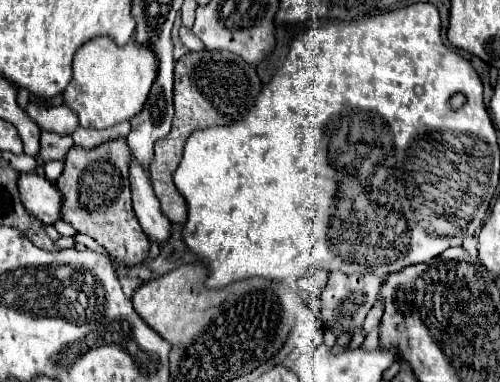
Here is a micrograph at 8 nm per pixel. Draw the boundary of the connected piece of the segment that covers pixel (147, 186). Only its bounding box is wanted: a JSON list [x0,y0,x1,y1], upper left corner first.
[131,156,171,244]

